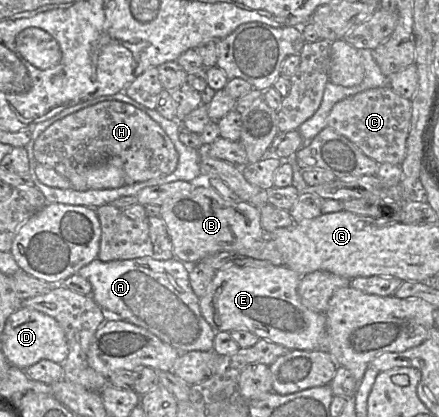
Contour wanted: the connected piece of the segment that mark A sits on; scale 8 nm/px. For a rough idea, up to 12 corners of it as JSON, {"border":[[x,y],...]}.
{"border":[[176,258],[78,271],[106,320],[178,352],[212,351],[190,267]]}

